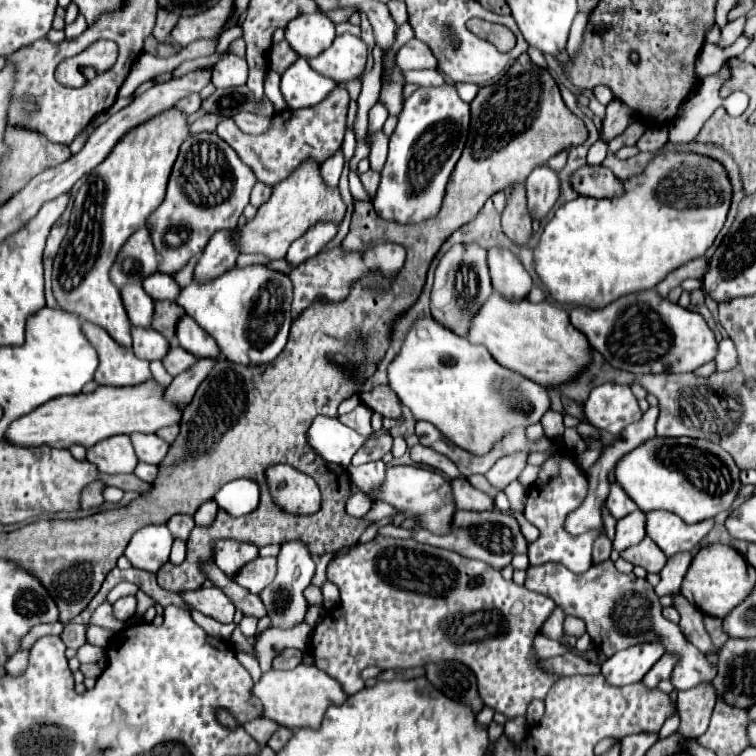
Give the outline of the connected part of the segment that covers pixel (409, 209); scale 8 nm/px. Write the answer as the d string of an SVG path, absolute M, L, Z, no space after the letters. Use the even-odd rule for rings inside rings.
M455 86L419 88L409 96L389 140L387 164L381 172L381 184L373 200L375 212L383 220L397 224L419 224L433 218L441 208L447 180L463 152L467 132L469 104L457 96Z

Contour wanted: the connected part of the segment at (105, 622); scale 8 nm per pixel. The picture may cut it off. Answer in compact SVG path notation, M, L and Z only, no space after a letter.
M109 602L101 604L101 606L95 610L95 614L91 616L91 622L89 622L89 624L97 624L97 626L109 628L109 630L113 630L113 632L117 632L117 630L123 628L123 622L119 622L119 620L113 616Z

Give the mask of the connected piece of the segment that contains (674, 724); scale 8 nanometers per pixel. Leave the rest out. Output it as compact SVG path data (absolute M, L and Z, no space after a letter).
M678 713L673 714L671 718L668 718L661 730L659 731L659 739L664 739L675 733L678 730L680 724L680 718Z

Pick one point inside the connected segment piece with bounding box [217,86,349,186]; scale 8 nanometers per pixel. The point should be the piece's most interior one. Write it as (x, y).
(294, 136)

